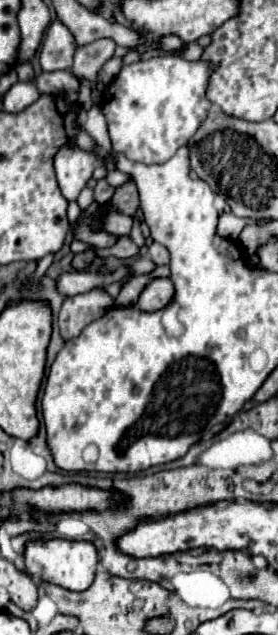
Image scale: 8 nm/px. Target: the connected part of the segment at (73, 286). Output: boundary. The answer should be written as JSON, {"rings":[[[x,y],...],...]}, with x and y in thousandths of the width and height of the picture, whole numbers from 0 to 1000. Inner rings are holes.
{"rings":[[[450,419],[428,422],[428,425],[414,425],[406,431],[378,431],[378,428],[335,431],[335,428],[306,428],[306,425],[299,425],[299,428],[263,425],[263,428],[227,431],[227,435],[212,438],[205,450],[212,450],[219,463],[234,463],[234,466],[277,466],[277,463],[306,463],[306,460],[320,460],[320,457],[335,457],[335,454],[356,454],[356,450],[371,450],[371,447],[421,444],[421,441],[435,441],[450,431],[457,431]]]}

